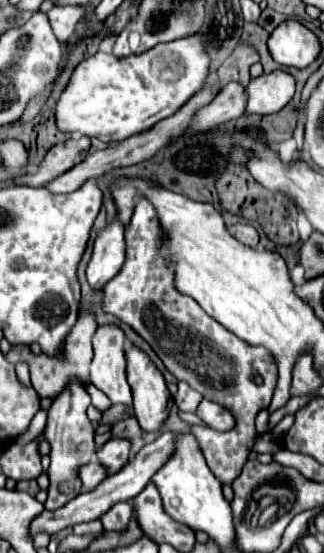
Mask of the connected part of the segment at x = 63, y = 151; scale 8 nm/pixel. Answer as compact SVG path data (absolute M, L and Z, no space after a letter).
M81 136L81 138L71 138L63 144L53 146L43 164L37 168L35 174L27 174L21 180L17 180L17 184L27 184L27 186L43 186L45 182L51 182L53 178L65 174L69 168L77 166L81 160L85 160L85 156L89 154L89 146L91 140Z

